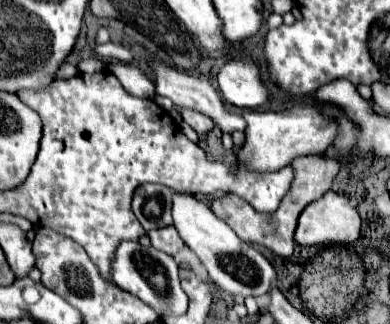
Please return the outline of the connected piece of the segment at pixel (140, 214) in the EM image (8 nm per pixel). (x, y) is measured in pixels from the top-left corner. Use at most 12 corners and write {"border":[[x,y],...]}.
{"border":[[135,190],[133,214],[147,232],[173,224],[173,192]]}

